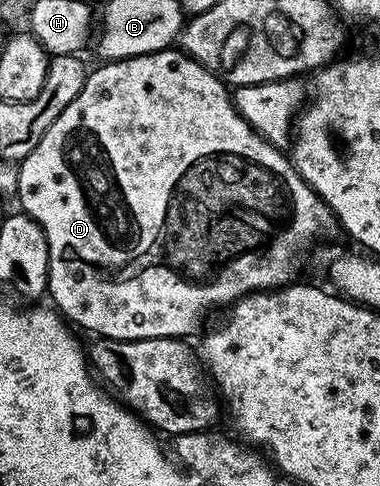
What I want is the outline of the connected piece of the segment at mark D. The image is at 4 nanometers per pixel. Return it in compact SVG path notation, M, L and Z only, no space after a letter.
M171 48L135 58L121 58L118 62L102 64L99 70L91 69L86 75L80 96L76 96L76 100L72 100L72 104L68 104L60 116L56 116L52 128L44 132L40 144L36 144L36 148L32 148L29 156L18 166L16 202L22 205L19 206L21 213L40 224L48 240L48 294L54 297L53 305L58 313L79 331L91 330L91 335L100 338L182 340L187 337L185 334L197 328L198 321L209 312L210 306L226 308L248 294L269 292L291 285L297 279L294 277L310 245L321 234L336 230L336 219L325 200L296 172L293 161L282 153L279 147L264 140L243 120L242 113L234 106L227 83L198 63L197 58L183 54L181 49Z

